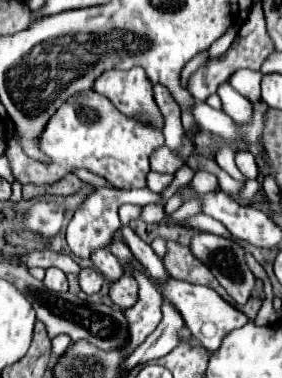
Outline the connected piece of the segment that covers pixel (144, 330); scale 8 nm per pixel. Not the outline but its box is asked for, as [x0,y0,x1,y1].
[125,274,163,352]

